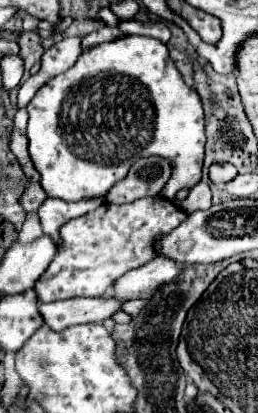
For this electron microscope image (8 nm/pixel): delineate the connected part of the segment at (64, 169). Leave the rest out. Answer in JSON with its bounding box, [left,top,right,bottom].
[26,36,206,201]

